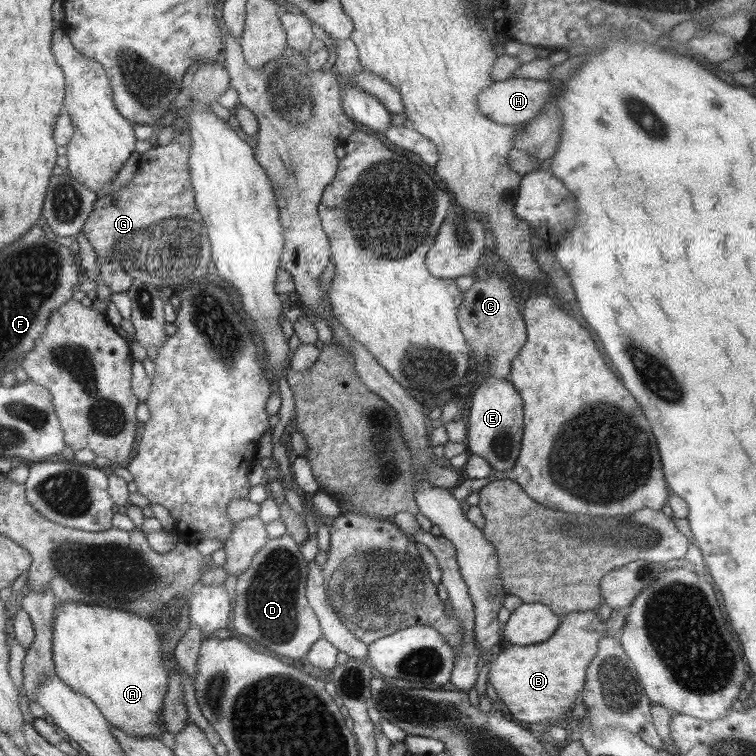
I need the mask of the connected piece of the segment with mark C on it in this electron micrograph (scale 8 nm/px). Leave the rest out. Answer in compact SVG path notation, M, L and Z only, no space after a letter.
M493 273L472 285L465 291L461 305L457 306L457 319L460 320L460 332L464 336L471 352L471 368L475 374L485 378L503 378L508 380L509 362L515 358L527 338L524 320L519 314L517 300L511 298L511 290L503 274Z

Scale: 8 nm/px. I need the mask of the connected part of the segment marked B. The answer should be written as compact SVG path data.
M596 609L585 612L565 614L560 617L560 626L545 642L527 646L509 645L497 656L493 657L487 673L487 683L497 695L497 700L502 702L509 714L515 721L531 723L550 727L557 720L564 720L572 702L576 700L580 691L584 689L584 681L587 677L589 664L597 654L597 645L603 637L617 637L621 627L625 624L625 612L612 609L609 617L605 620L599 618Z

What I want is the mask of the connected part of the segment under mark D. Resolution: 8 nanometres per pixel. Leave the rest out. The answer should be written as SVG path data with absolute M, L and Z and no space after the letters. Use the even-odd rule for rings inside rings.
M284 533L280 537L269 539L257 551L249 568L237 575L235 583L235 600L232 603L230 624L237 634L249 636L259 642L267 653L274 656L287 658L304 658L308 650L317 640L320 640L321 628L316 613L309 606L305 596L305 587L308 576L309 564L299 553L299 546L293 542L291 535Z

